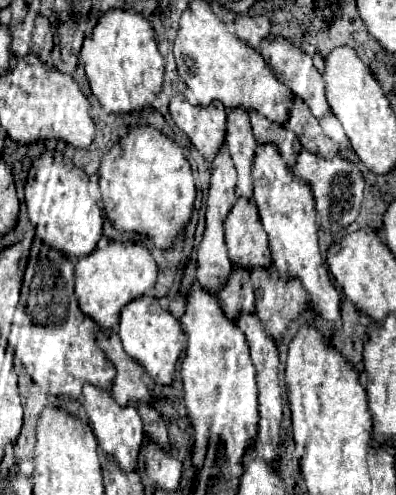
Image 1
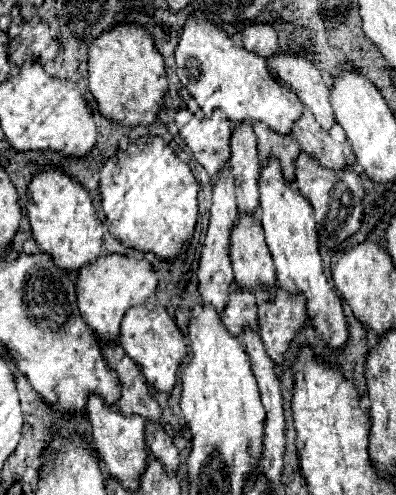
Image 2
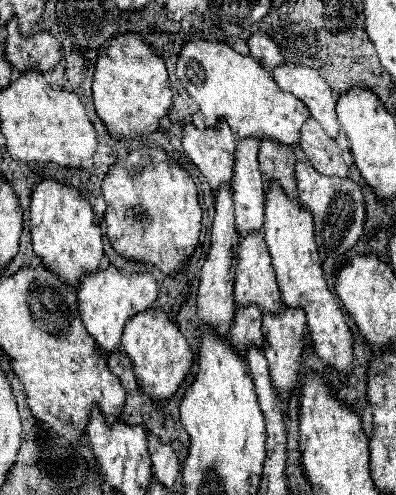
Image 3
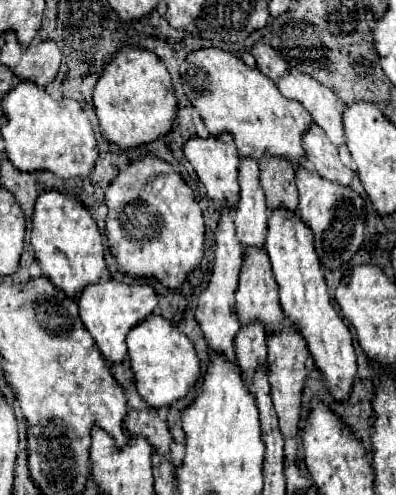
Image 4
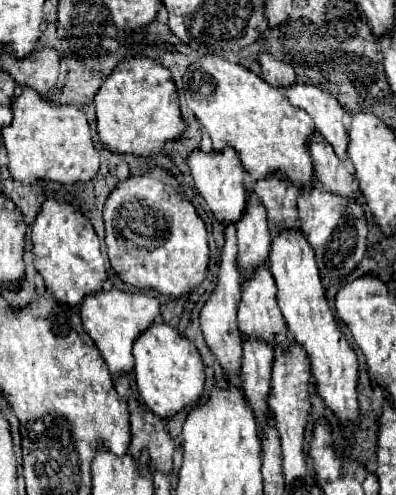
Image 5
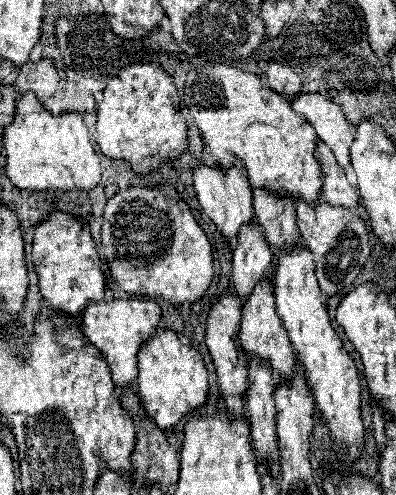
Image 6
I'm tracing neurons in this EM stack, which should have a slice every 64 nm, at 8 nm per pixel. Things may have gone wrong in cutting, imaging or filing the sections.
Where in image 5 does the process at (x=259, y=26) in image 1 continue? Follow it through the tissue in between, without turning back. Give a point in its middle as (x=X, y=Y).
(x=279, y=74)

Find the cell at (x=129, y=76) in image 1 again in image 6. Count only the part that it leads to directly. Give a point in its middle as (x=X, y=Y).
(x=140, y=120)

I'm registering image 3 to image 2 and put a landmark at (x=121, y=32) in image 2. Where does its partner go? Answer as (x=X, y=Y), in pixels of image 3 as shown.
(x=121, y=32)

